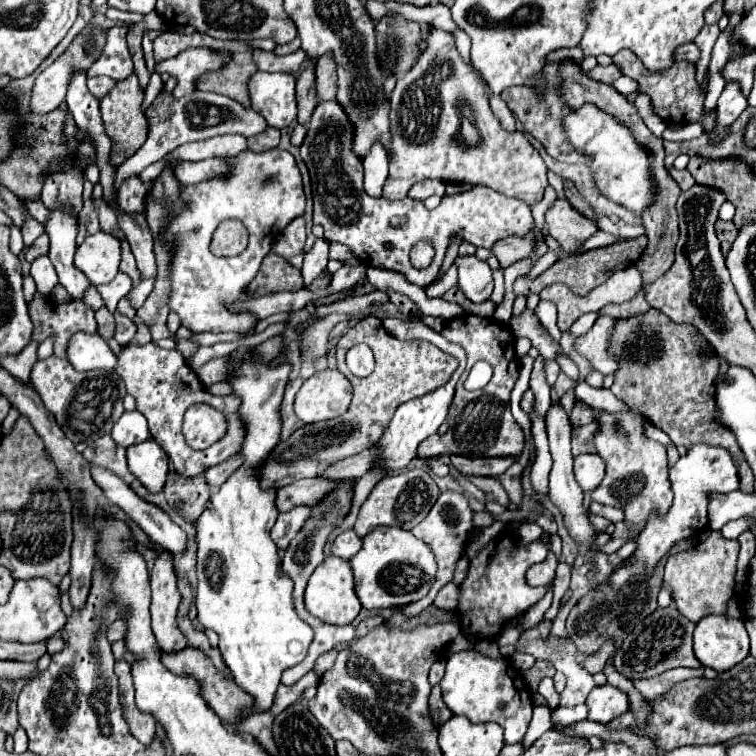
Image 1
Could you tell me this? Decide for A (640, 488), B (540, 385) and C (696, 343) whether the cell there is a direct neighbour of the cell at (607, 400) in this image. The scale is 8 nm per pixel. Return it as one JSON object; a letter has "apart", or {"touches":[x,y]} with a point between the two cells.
{"A":{"touches":[616,412]},"B":"apart","C":{"touches":[619,398]}}

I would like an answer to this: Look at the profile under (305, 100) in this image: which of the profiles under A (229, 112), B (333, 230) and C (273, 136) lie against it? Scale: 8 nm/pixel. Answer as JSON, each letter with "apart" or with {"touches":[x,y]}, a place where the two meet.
{"A":"apart","B":{"touches":[312,113]},"C":"apart"}

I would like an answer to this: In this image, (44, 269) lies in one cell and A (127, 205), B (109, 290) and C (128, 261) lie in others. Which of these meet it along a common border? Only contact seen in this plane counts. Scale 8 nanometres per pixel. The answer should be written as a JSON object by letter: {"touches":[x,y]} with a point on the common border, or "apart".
{"A":"apart","B":"apart","C":"apart"}

